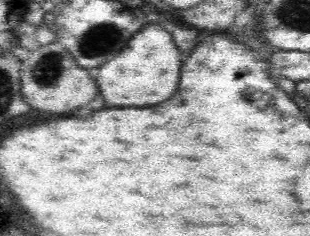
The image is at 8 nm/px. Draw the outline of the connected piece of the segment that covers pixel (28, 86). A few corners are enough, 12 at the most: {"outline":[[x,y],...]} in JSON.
{"outline":[[58,41],[21,63],[24,101],[64,115],[98,95]]}

